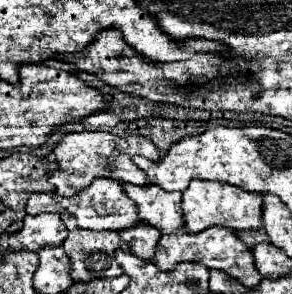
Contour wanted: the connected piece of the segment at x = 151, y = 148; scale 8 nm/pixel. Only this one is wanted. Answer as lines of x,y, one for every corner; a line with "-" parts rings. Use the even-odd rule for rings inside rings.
69,132
61,138
61,142
55,144
53,154
57,158
57,170
51,170
47,176
51,180
51,184
55,186
55,192
59,196
73,196
79,190
87,188
95,178
105,176
105,178
113,178
119,182
131,182
131,184
147,184
147,176
143,170
139,170
129,158
139,154
145,156
149,160
159,160
161,154
157,150
157,146
139,134
131,134
131,136
115,136
109,132
-
107,158
117,158
117,168
115,170
107,170
105,162

